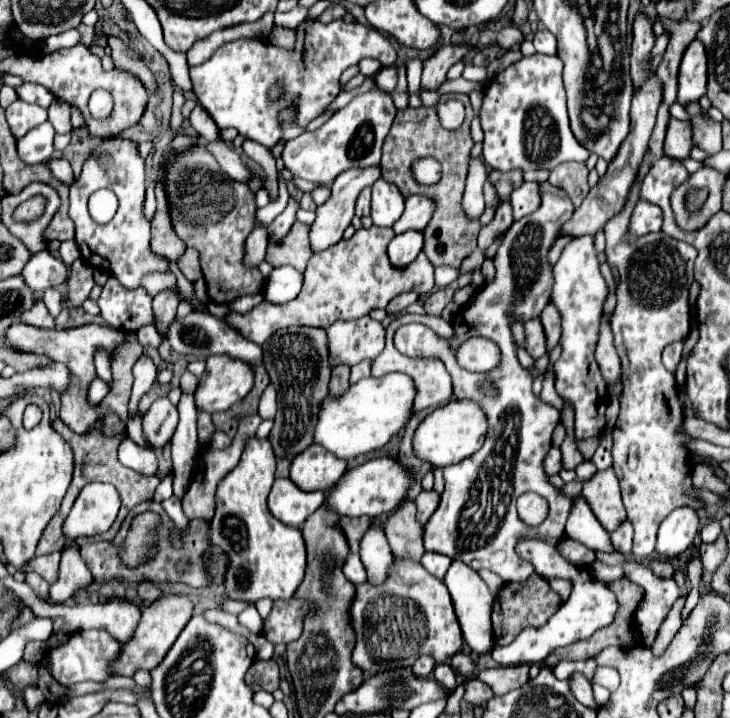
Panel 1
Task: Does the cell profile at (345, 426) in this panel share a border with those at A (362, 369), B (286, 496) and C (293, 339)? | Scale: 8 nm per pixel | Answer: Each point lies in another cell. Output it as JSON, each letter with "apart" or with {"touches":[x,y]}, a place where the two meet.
{"A":{"touches":[360,379]},"B":"apart","C":{"touches":[317,417]}}

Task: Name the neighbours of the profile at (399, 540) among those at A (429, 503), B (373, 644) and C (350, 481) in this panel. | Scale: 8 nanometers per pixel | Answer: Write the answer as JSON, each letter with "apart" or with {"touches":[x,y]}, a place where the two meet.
{"A":{"touches":[415,514]},"B":{"touches":[408,558]},"C":{"touches":[398,506]}}

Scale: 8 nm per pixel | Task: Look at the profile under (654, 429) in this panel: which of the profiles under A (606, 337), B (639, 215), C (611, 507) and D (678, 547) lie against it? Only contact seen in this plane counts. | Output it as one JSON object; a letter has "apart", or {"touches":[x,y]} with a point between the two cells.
{"A":{"touches":[615,347]},"B":{"touches":[628,224]},"C":{"touches":[620,492]},"D":{"touches":[668,516]}}

